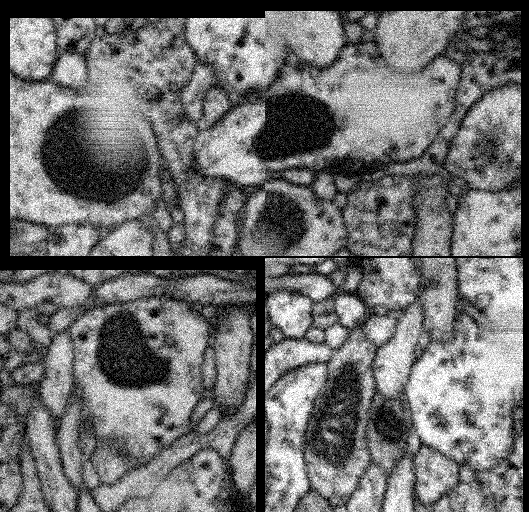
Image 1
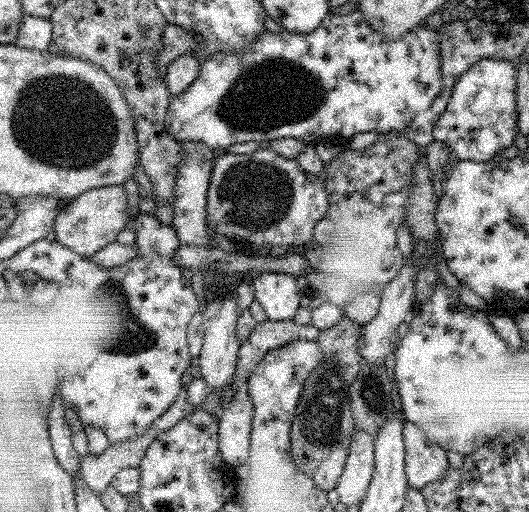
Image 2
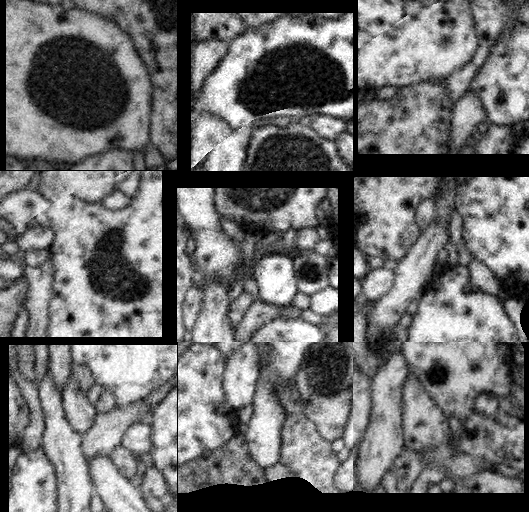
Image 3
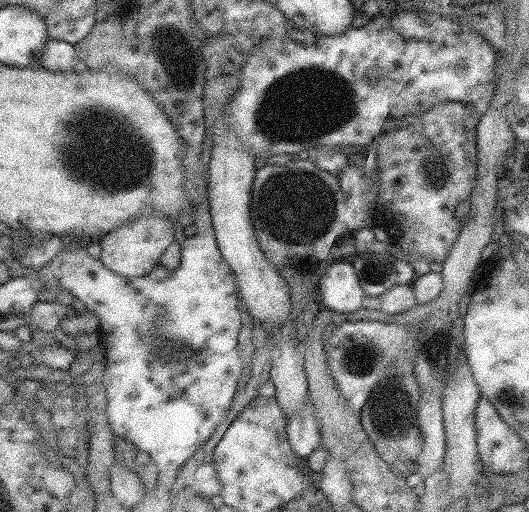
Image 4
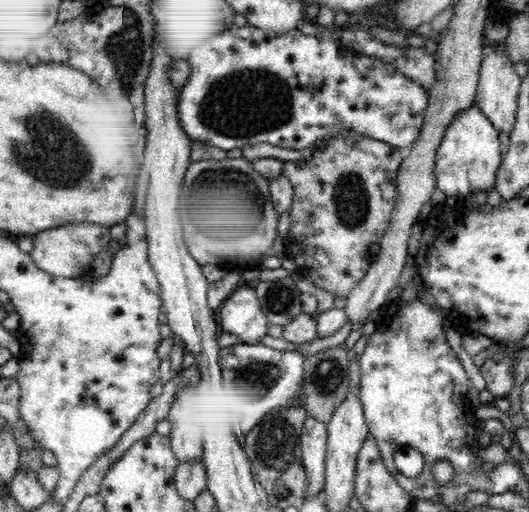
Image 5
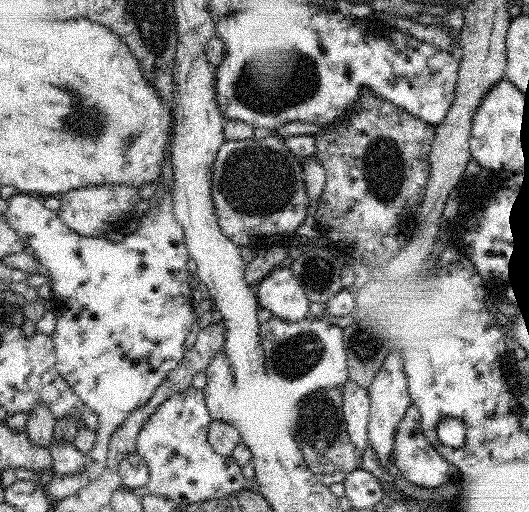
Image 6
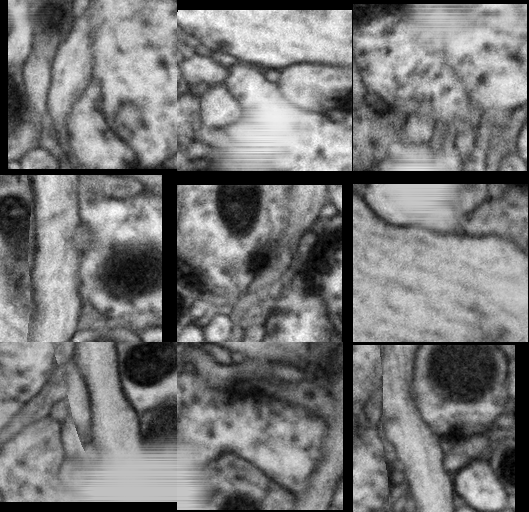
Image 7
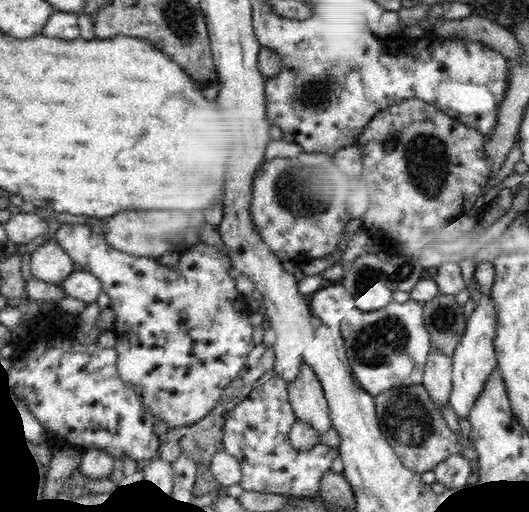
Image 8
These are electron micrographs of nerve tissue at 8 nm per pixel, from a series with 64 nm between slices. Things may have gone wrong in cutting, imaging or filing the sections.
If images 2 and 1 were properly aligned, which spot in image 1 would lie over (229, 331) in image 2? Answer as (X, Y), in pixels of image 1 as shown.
(242, 363)

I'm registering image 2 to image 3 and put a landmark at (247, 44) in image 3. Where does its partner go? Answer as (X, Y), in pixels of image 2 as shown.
(223, 60)

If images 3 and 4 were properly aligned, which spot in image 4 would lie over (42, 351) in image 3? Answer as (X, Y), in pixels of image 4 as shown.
(82, 427)

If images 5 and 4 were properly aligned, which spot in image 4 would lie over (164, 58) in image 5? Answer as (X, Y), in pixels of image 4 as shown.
(217, 70)

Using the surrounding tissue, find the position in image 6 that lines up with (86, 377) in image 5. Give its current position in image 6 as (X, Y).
(118, 335)

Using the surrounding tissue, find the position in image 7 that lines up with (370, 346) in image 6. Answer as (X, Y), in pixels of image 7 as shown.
(54, 25)

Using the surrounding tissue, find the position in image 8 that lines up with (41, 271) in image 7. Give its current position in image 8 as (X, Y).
(224, 102)

